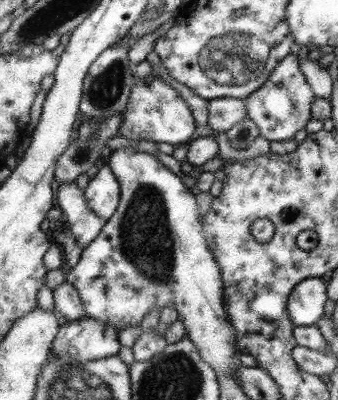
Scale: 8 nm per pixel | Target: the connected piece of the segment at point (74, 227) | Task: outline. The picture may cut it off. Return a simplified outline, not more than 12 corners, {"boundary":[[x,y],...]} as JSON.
{"boundary":[[75,182],[55,187],[54,206],[80,248],[106,222],[86,208]]}

